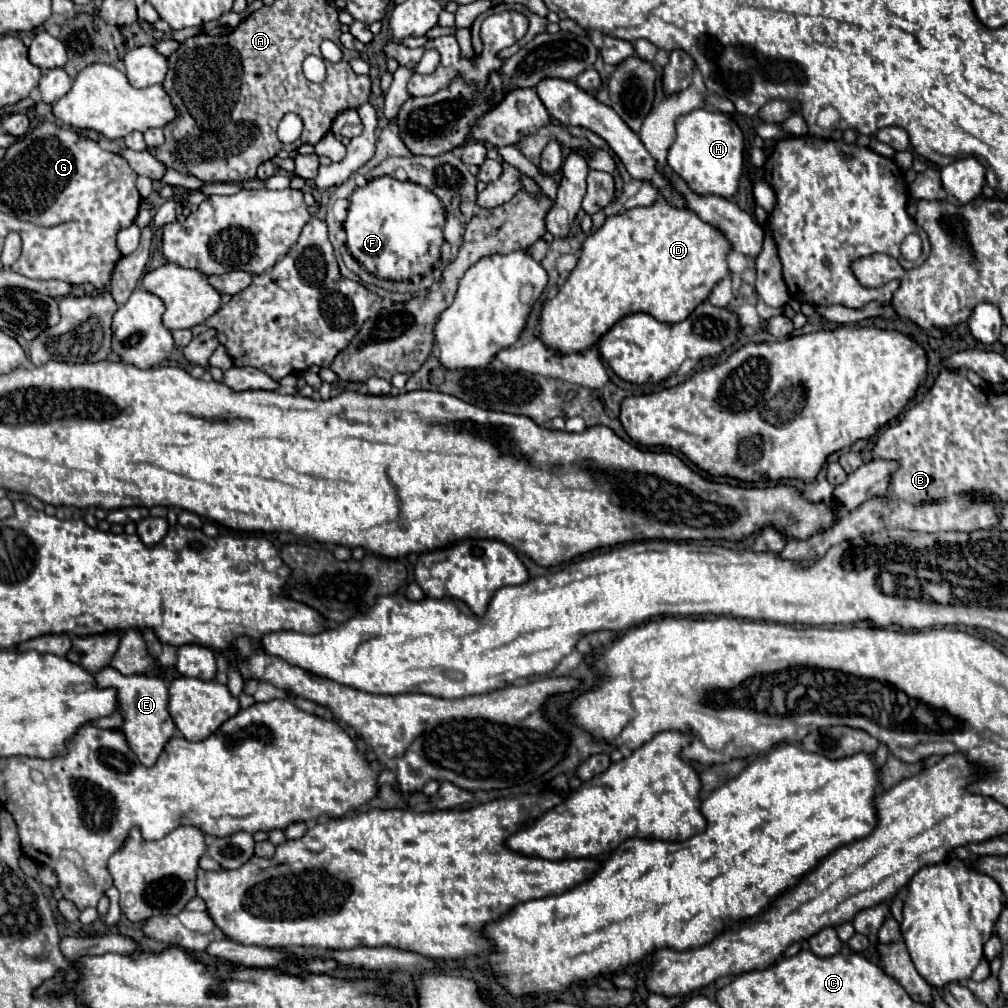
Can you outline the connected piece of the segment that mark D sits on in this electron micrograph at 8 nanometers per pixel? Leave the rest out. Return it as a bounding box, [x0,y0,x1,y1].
[541,198,733,354]

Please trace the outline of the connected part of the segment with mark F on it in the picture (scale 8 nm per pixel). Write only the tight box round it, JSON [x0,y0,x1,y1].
[347,176,445,280]

